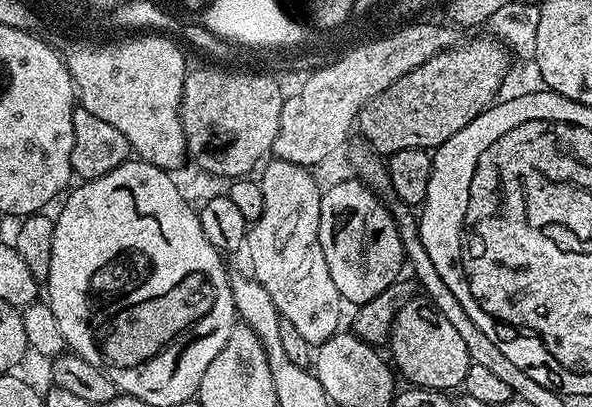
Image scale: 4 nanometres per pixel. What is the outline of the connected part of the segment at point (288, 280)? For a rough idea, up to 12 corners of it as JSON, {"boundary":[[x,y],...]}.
{"boundary":[[279,158],[259,175],[251,274],[316,348],[342,329],[319,244],[323,190]]}

